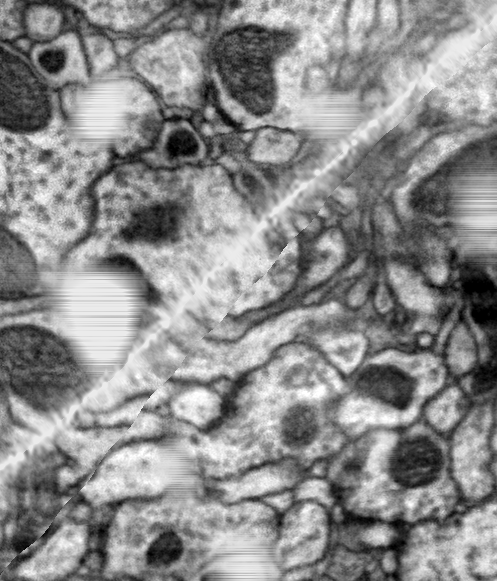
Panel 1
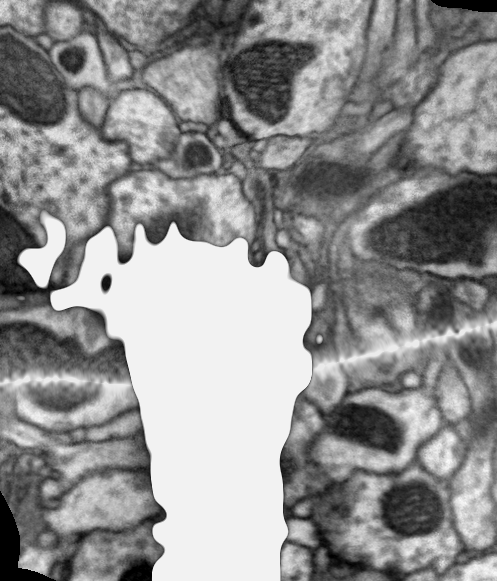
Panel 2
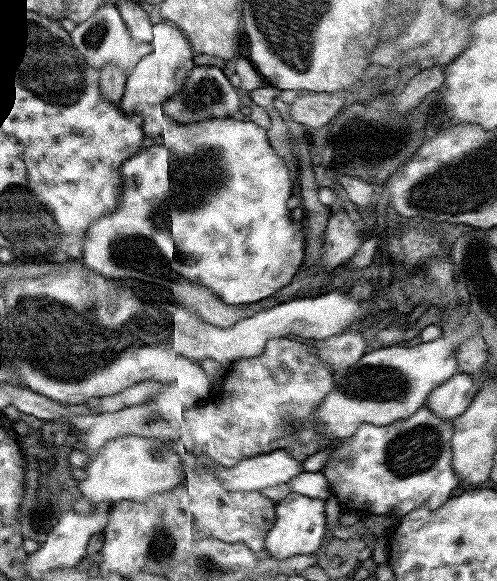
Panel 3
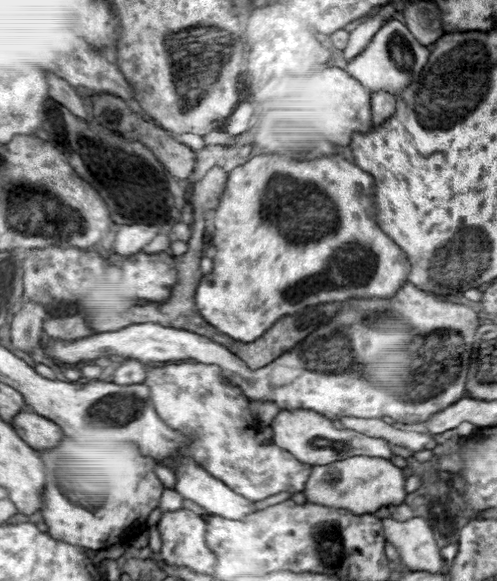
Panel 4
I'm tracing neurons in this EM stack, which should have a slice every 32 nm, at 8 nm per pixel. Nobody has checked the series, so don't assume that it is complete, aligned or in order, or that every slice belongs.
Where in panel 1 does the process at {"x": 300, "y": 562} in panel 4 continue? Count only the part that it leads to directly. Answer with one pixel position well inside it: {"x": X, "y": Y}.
{"x": 178, "y": 535}

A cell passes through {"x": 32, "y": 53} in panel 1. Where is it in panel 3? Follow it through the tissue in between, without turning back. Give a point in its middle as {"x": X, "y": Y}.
{"x": 103, "y": 39}

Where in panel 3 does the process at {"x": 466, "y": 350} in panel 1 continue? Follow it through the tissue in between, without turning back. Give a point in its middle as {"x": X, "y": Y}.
{"x": 472, "y": 356}

